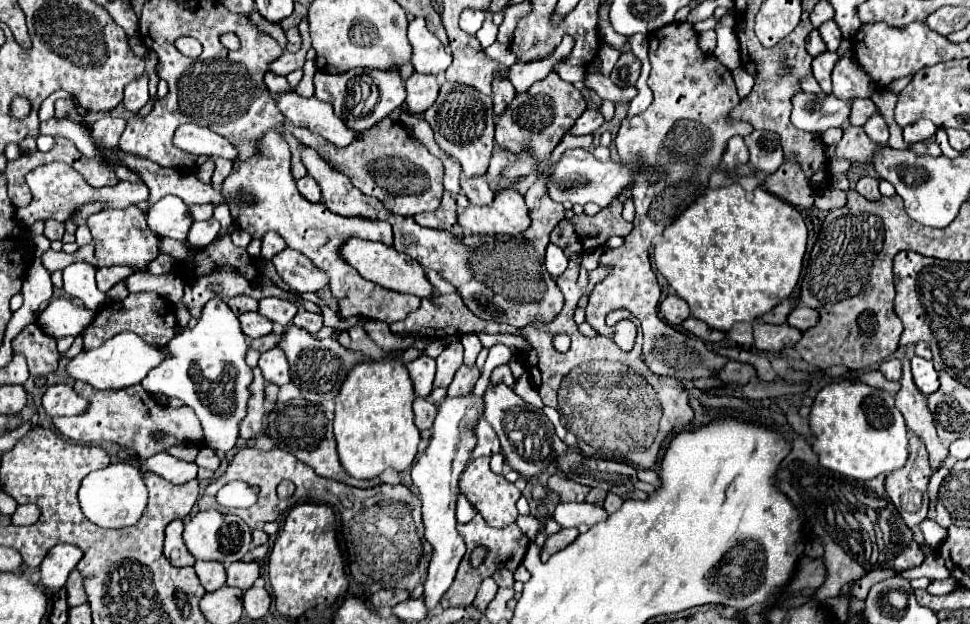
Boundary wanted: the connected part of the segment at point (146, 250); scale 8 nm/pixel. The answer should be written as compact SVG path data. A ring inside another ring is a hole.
M122 208L122 210L100 210L92 214L86 222L92 230L92 246L82 246L74 254L54 254L54 250L48 250L42 256L42 264L48 272L64 270L74 260L86 260L96 266L128 266L136 268L138 272L146 272L148 264L158 256L158 238L148 228L144 212L140 208Z

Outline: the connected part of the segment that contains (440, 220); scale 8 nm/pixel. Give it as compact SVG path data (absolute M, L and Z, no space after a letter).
M444 192L442 196L442 204L438 208L438 212L432 214L416 214L414 220L420 226L426 228L436 228L436 230L450 230L454 236L464 236L464 230L458 224L458 216L456 216L456 200Z

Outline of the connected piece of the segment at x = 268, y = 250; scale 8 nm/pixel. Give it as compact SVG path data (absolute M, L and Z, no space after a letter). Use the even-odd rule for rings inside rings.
M268 232L262 238L262 258L264 260L272 260L272 256L282 252L284 248L286 248L286 244L284 244L284 240L276 232Z

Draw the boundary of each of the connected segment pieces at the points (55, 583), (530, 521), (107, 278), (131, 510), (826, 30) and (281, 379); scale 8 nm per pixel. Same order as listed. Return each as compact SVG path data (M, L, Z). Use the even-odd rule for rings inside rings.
M58 544L54 546L40 564L40 584L48 590L64 588L68 574L76 568L82 558L82 550L72 544Z
M519 515L516 524L518 524L519 528L526 534L526 537L533 542L536 537L536 533L539 529L538 520L532 515Z
M98 268L96 270L96 282L98 282L98 288L102 292L108 292L118 280L122 280L124 276L132 274L136 270L126 270L126 268Z
M112 462L102 470L90 472L82 480L78 498L80 498L82 512L90 522L102 528L124 528L124 526L136 524L144 514L144 508L148 502L148 490L136 466L132 466L130 462Z
M828 20L828 22L822 24L818 30L820 30L820 34L822 34L822 38L824 38L826 46L828 46L828 50L830 50L830 52L836 52L838 44L840 44L840 40L842 40L842 34L840 34L838 24L836 24L834 20Z
M272 348L268 352L264 352L260 356L260 370L264 374L264 378L272 384L286 384L290 382L290 376L288 376L288 362L286 362L286 356L282 354L280 348Z

